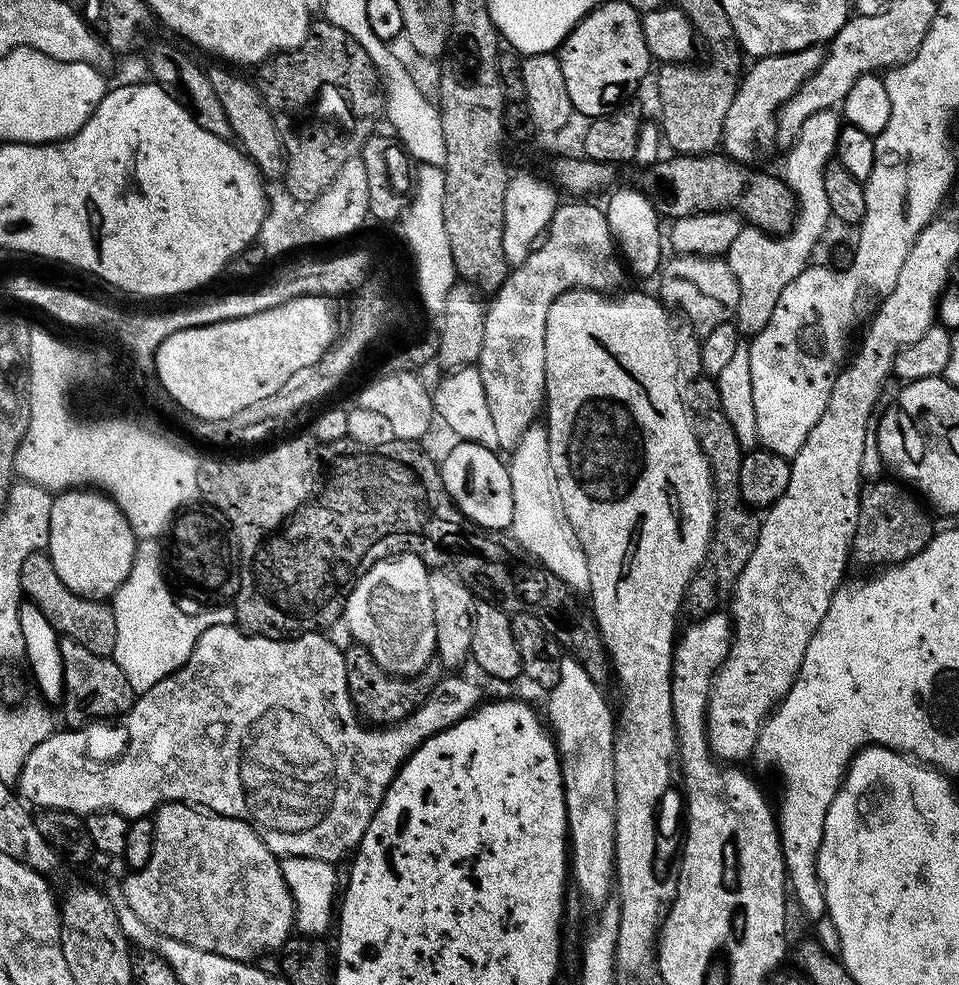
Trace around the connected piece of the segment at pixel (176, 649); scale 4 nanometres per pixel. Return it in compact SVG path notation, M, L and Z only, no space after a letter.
M155 539L140 540L137 543L130 574L110 600L118 626L118 642L111 657L126 674L130 686L137 694L150 690L162 678L181 668L189 660L197 638L210 626L235 623L233 607L223 604L212 606L216 608L190 616L172 600L166 589L156 588L160 584L160 564L152 557L160 552L156 544L159 543Z

